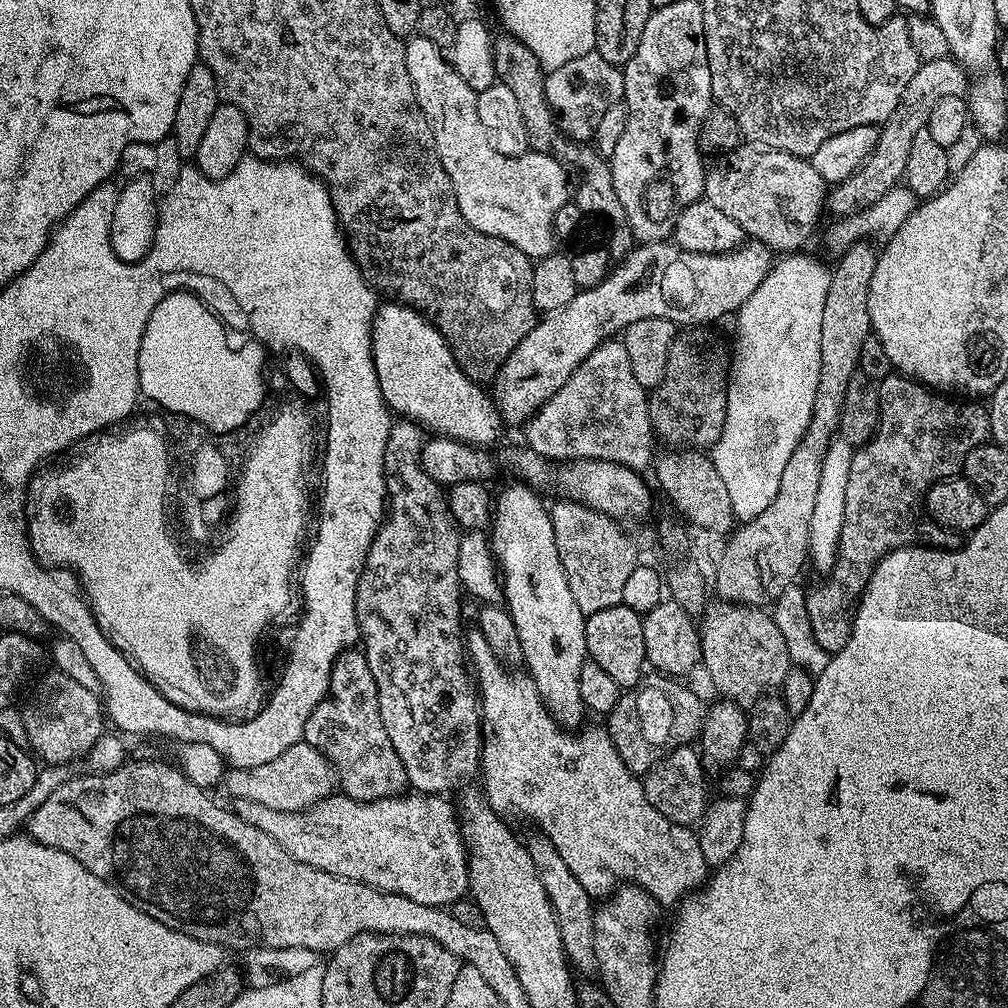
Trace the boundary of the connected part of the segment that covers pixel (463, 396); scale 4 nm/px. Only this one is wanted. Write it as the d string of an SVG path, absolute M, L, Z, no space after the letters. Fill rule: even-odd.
M381 303L372 321L372 357L382 398L397 417L462 444L489 446L495 442L502 417L491 395L458 367L442 334L421 312L404 304Z

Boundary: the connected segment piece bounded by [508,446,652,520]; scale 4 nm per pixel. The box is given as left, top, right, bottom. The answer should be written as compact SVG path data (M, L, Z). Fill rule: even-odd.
M521 446L508 464L517 472L519 479L530 488L539 489L540 484L553 484L560 491L561 497L574 500L577 504L584 504L607 516L640 520L652 508L652 492L643 480L641 473L635 468L628 468L624 464L614 464L609 460L585 460L583 458L557 463L545 460L543 456L532 451L527 446Z

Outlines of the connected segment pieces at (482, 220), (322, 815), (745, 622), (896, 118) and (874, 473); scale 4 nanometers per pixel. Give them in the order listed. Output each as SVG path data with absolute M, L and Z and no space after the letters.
M413 35L405 43L404 57L416 101L434 134L438 158L454 186L462 218L466 218L470 226L482 230L482 234L490 234L494 238L502 238L507 244L518 246L518 250L522 250L522 254L529 258L548 256L557 251L558 240L552 231L552 219L563 204L569 203L569 169L555 155L539 150L529 150L521 156L498 154L498 150L494 150L492 139L488 137L486 126L482 126L482 118L478 118L476 92L459 77L449 57L434 42Z
M333 794L318 801L313 808L302 812L283 812L262 806L259 802L236 800L234 811L250 826L270 834L282 850L286 850L298 862L326 870L326 874L341 876L354 882L362 882L383 892L402 894L414 898L414 902L429 904L435 908L451 906L469 895L468 849L460 830L457 809L440 794L408 794L391 796L367 804L351 800L343 794Z
M727 602L715 603L707 605L698 624L702 668L708 671L713 686L720 691L719 695L723 699L728 699L743 708L753 707L765 694L779 689L788 672L794 667L786 650L786 638L782 638L782 630L778 630L771 615L763 607Z
M951 58L923 61L914 78L910 78L906 90L902 90L902 98L898 98L894 114L890 114L890 118L879 125L880 137L876 148L868 156L868 161L827 193L827 211L833 212L833 217L836 218L851 216L852 213L870 207L887 191L899 185L906 170L906 154L910 154L910 142L914 142L914 134L918 134L918 130L927 125L930 110L934 110L934 102L938 102L938 98L964 96L969 79L966 69Z
M899 374L879 381L878 391L880 421L876 433L852 453L850 474L846 478L846 514L836 564L821 579L824 580L821 584L809 587L806 592L810 630L814 630L818 646L829 654L846 646L856 606L882 557L899 548L913 546L946 550L960 547L961 533L935 524L922 505L933 484L957 475L970 450L985 443L990 436L988 409L983 403L937 394L919 380Z

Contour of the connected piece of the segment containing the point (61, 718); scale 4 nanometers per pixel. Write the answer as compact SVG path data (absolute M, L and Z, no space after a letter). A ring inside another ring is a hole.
M53 671L36 688L36 693L22 708L27 747L48 766L68 766L71 760L91 753L97 740L105 735L106 709L96 692L86 690L74 678Z

